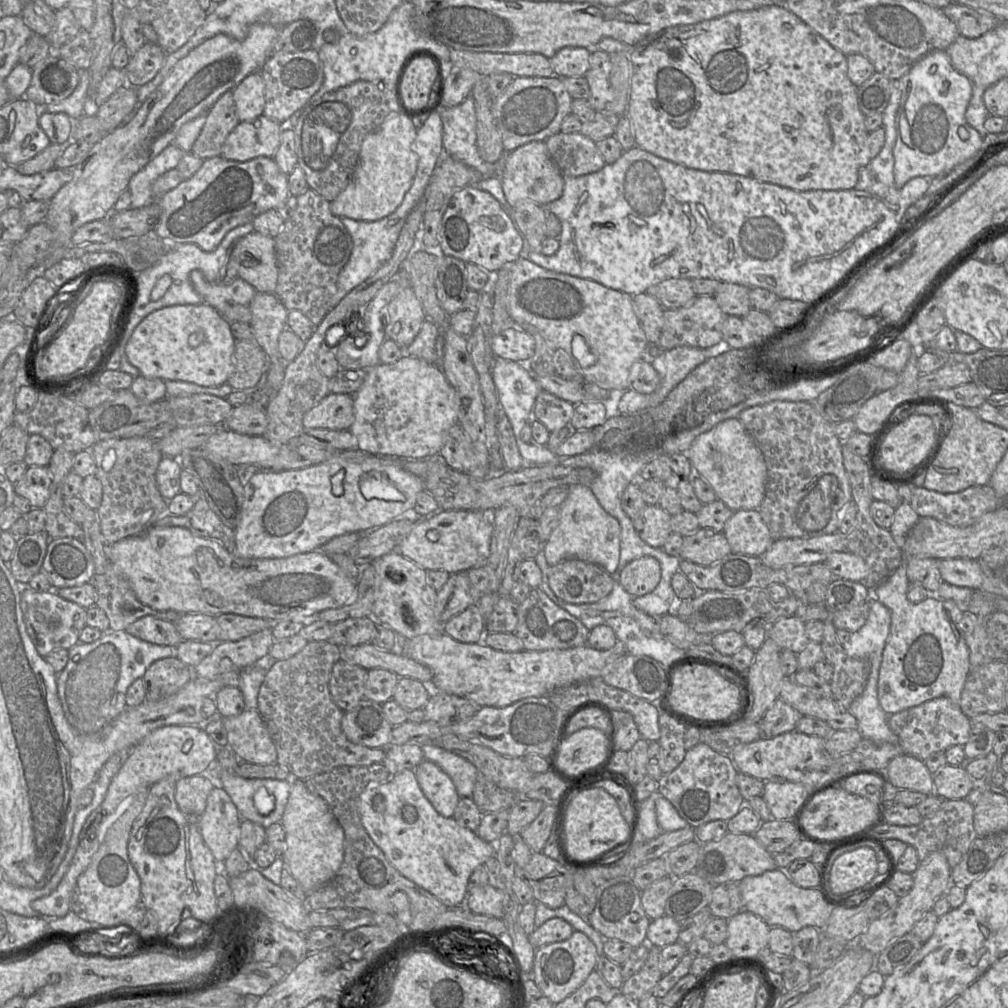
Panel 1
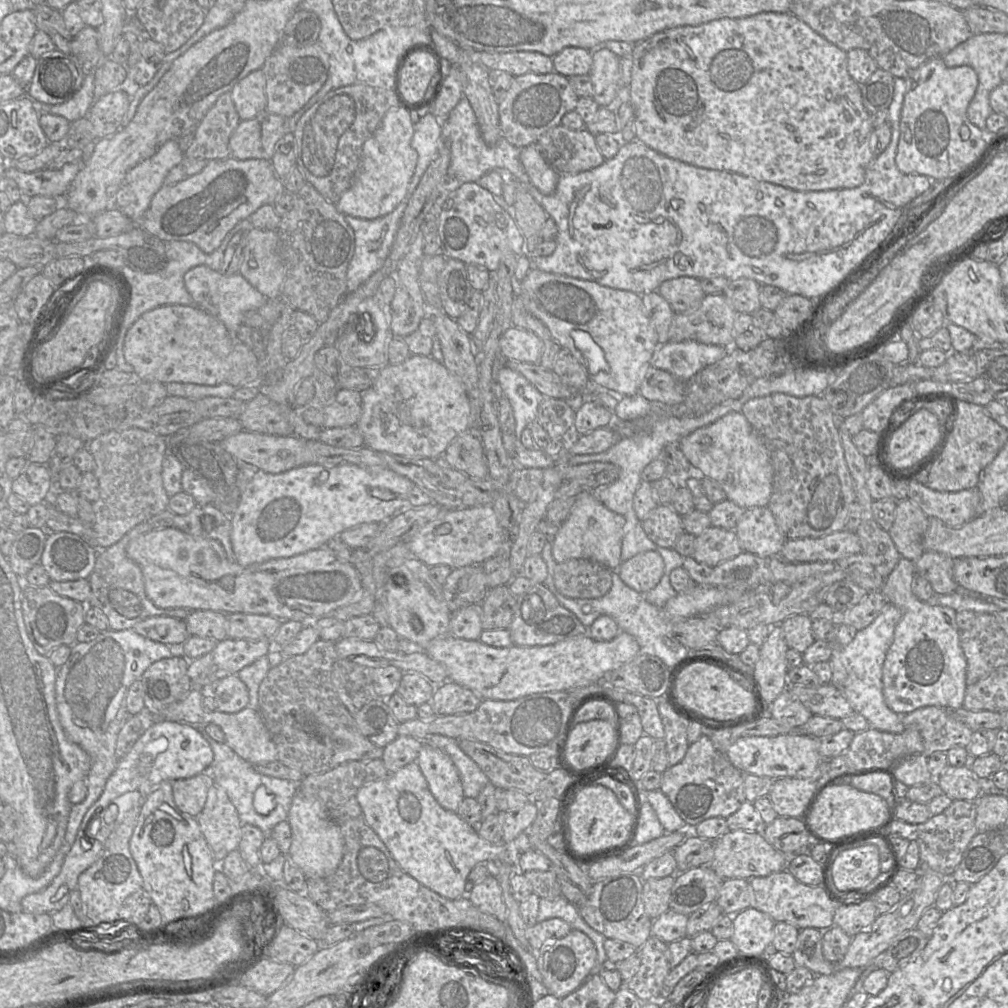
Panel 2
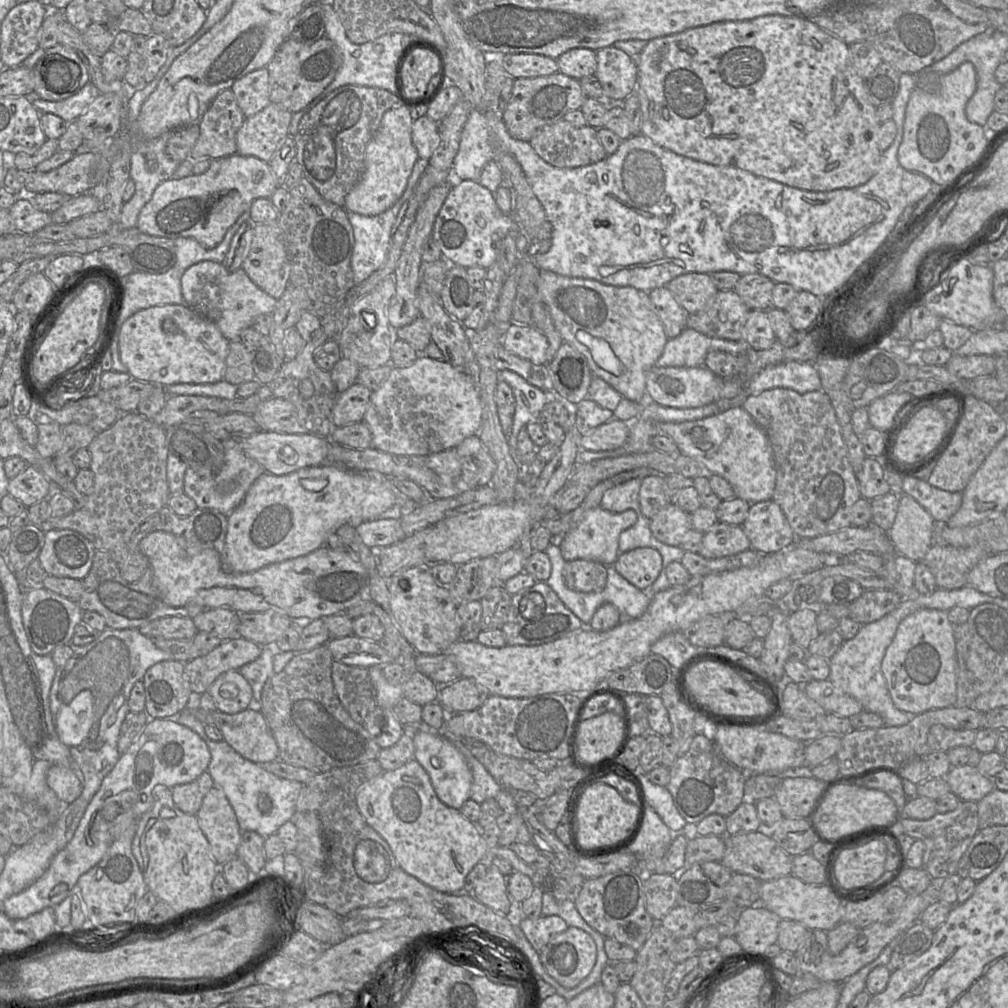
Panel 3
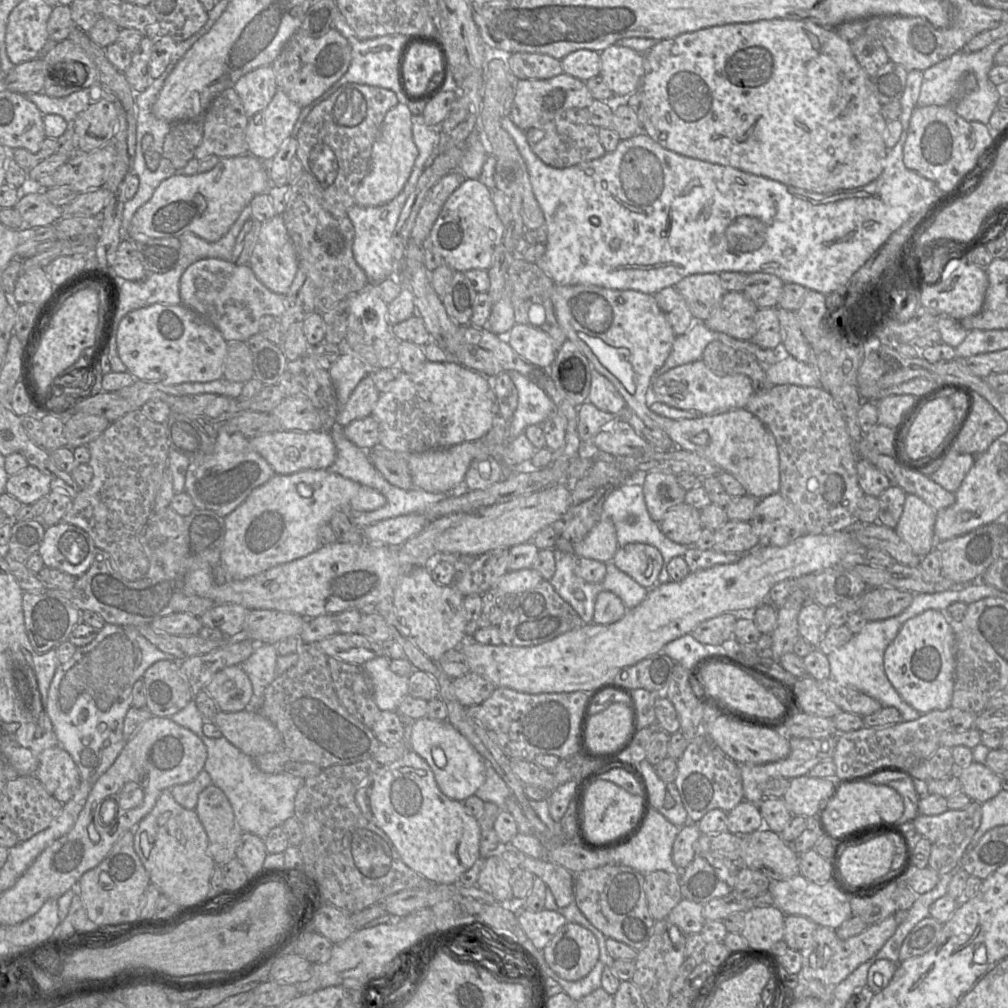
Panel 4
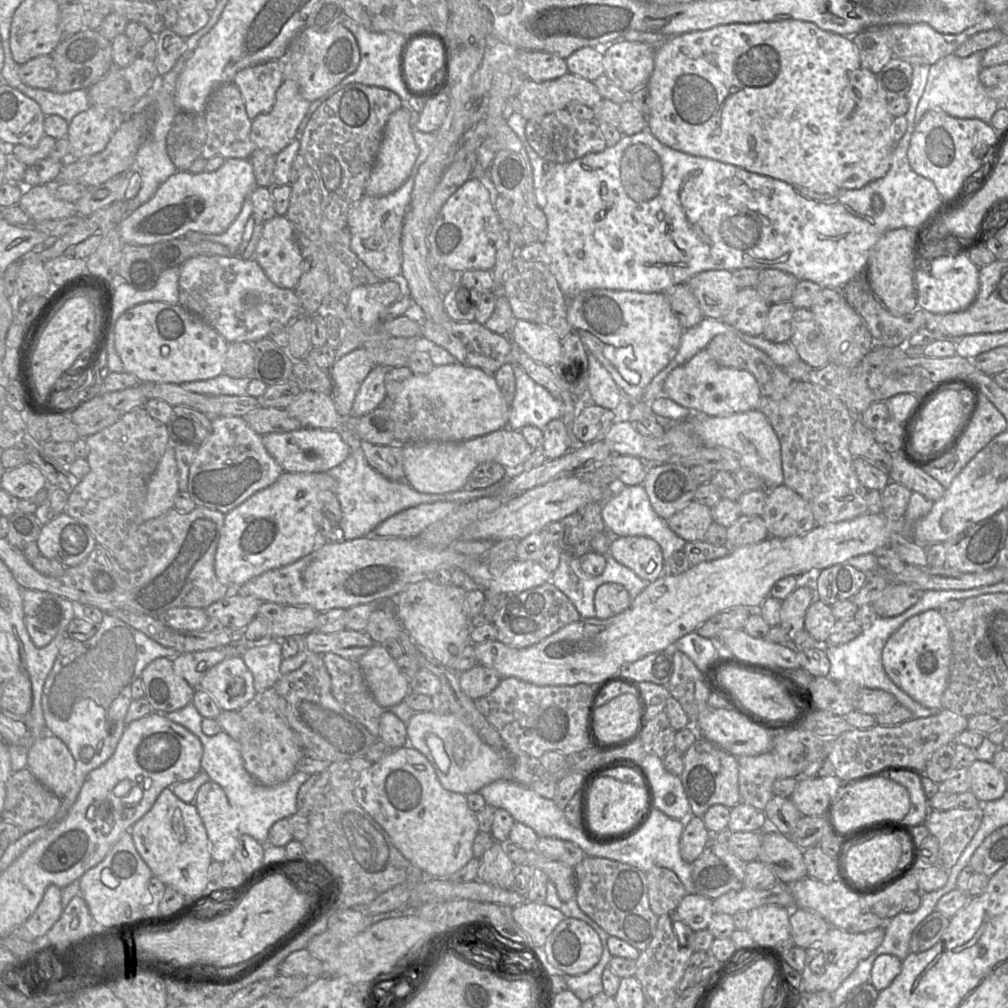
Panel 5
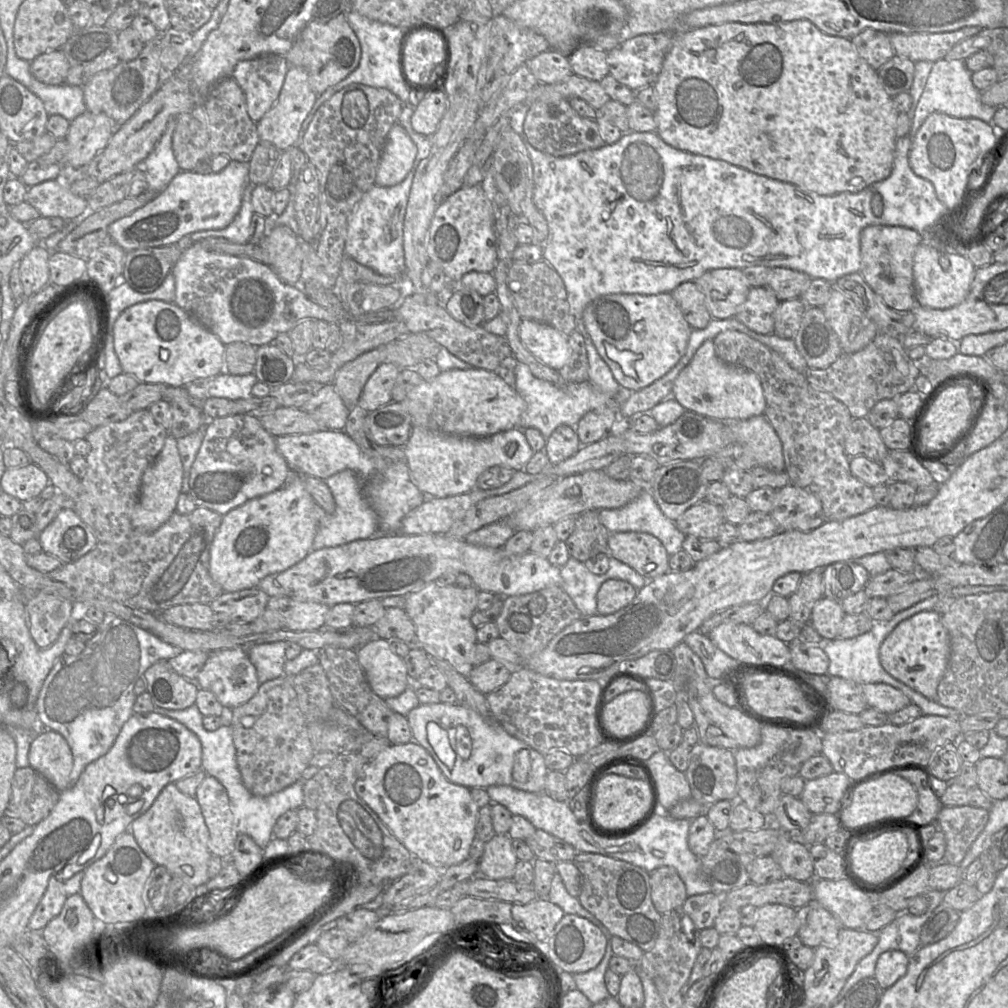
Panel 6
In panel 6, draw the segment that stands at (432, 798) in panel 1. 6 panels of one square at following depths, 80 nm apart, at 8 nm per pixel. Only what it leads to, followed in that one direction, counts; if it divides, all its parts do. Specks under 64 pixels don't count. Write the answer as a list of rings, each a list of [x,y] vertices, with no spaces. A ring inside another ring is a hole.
[[[458,703],[426,704],[406,716],[413,741],[432,756],[443,775],[452,783],[467,788],[507,785],[528,792],[544,792],[548,768],[545,755],[510,735],[492,718],[485,718]]]

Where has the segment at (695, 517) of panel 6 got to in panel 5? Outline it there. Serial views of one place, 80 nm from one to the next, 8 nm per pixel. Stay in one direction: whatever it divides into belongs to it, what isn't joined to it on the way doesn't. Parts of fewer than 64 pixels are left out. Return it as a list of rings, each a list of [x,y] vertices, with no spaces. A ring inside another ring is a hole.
[[[693,500],[666,522],[676,535],[686,542],[694,542],[704,541],[704,536],[713,523],[713,518],[709,507]]]

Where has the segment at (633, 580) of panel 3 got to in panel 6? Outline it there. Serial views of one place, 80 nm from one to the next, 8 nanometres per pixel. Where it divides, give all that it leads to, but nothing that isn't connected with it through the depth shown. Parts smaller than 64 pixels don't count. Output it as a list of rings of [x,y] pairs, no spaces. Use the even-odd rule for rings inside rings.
[[[643,532],[610,533],[607,552],[615,559],[627,564],[647,580],[669,571],[669,555],[655,536]]]

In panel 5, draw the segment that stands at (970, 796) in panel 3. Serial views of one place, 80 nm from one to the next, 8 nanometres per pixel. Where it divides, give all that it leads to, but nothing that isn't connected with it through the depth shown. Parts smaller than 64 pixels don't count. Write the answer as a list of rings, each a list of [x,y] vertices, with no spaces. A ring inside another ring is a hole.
[[[976,760],[969,767],[970,791],[981,802],[994,801],[1007,791],[1006,776],[991,761]]]

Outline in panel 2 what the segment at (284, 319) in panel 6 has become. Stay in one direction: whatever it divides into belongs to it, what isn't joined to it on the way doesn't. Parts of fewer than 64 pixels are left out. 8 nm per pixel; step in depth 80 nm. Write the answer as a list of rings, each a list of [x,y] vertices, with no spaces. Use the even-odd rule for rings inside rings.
[[[205,265],[188,270],[184,276],[184,283],[195,304],[223,322],[230,332],[235,332],[243,323],[245,312],[258,310],[267,301],[267,298],[240,273],[226,276]]]

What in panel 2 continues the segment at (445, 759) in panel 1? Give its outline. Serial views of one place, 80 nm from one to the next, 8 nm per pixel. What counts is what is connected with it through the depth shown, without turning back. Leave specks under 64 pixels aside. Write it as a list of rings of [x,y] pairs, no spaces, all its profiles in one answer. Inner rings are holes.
[[[431,735],[423,743],[440,749],[451,758],[460,775],[465,797],[476,799],[490,782],[480,767],[462,751],[456,739],[443,735]]]

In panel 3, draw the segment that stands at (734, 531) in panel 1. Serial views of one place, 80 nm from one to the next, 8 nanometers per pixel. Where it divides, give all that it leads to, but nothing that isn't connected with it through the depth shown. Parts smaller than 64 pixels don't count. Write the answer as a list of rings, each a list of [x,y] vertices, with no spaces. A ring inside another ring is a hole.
[[[772,499],[750,504],[741,526],[751,549],[760,554],[784,550],[797,540],[780,506]]]

